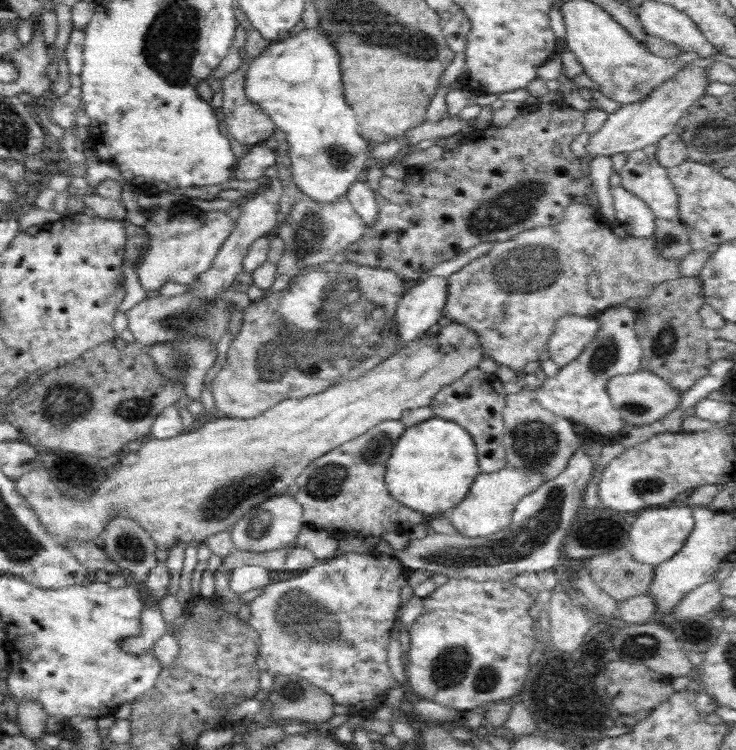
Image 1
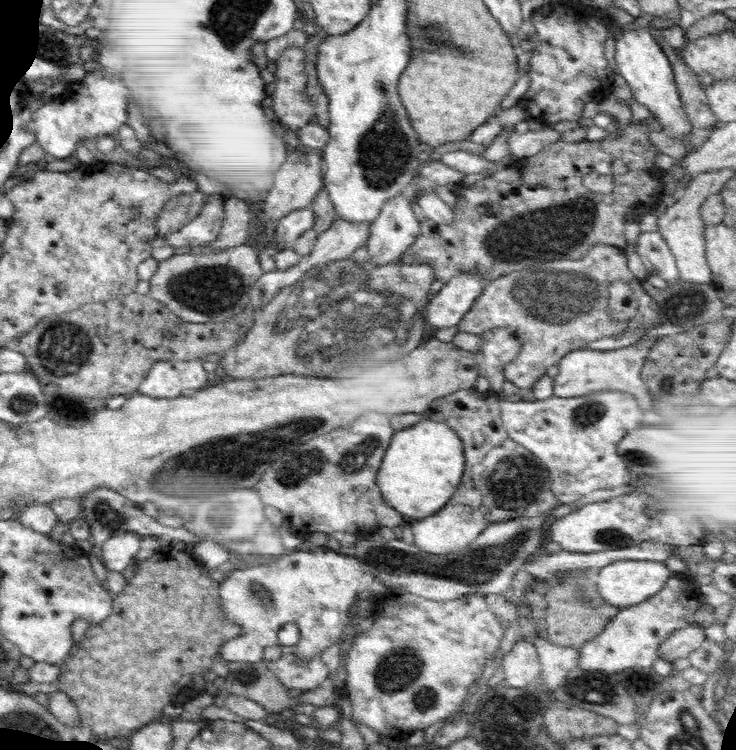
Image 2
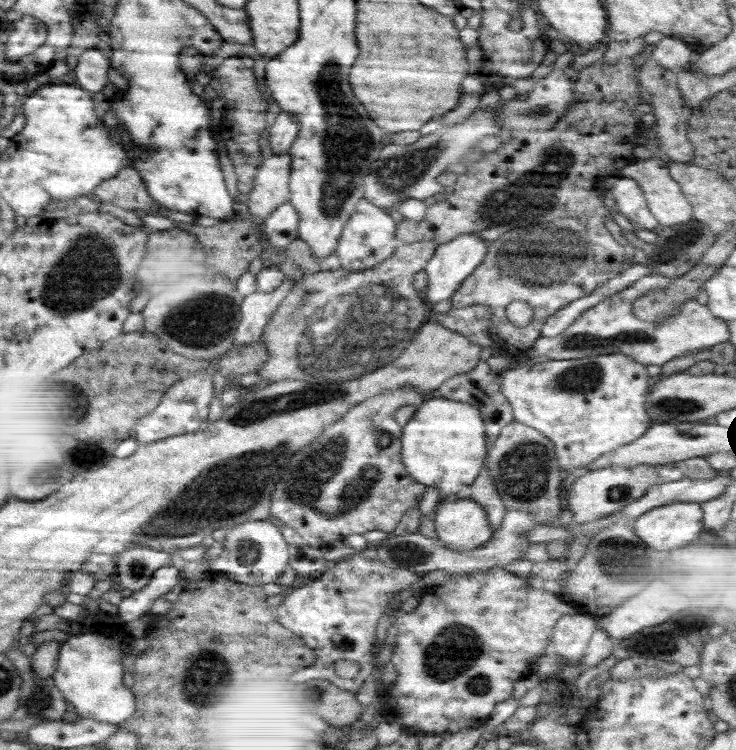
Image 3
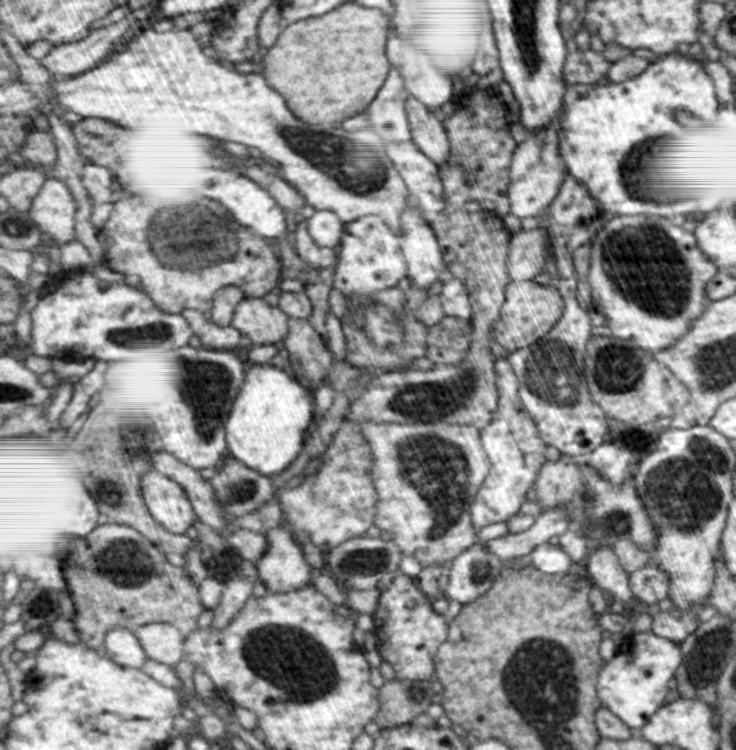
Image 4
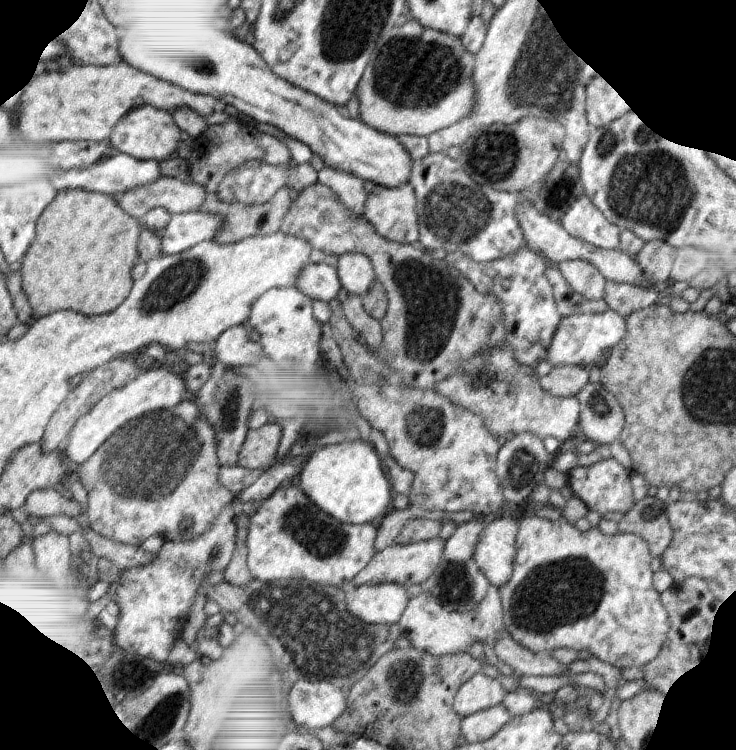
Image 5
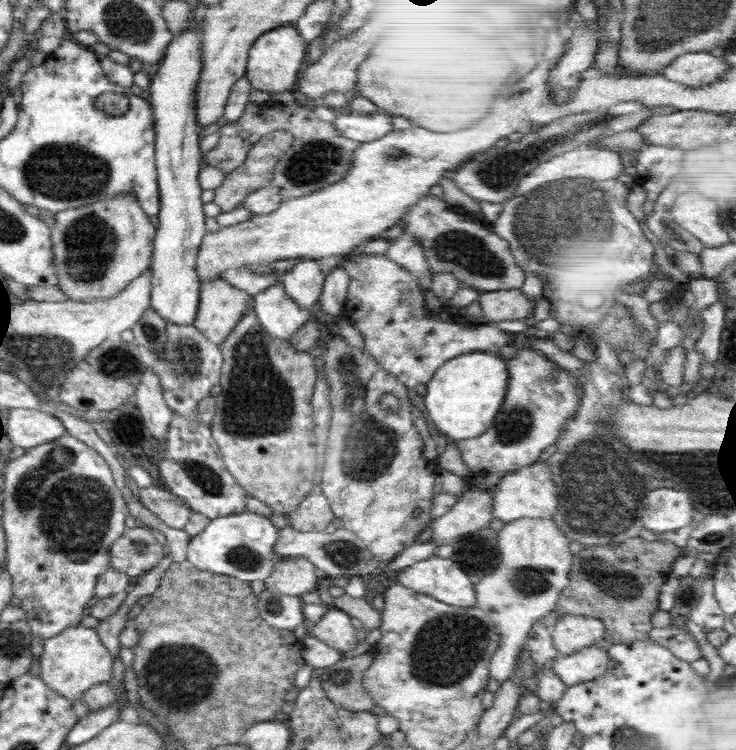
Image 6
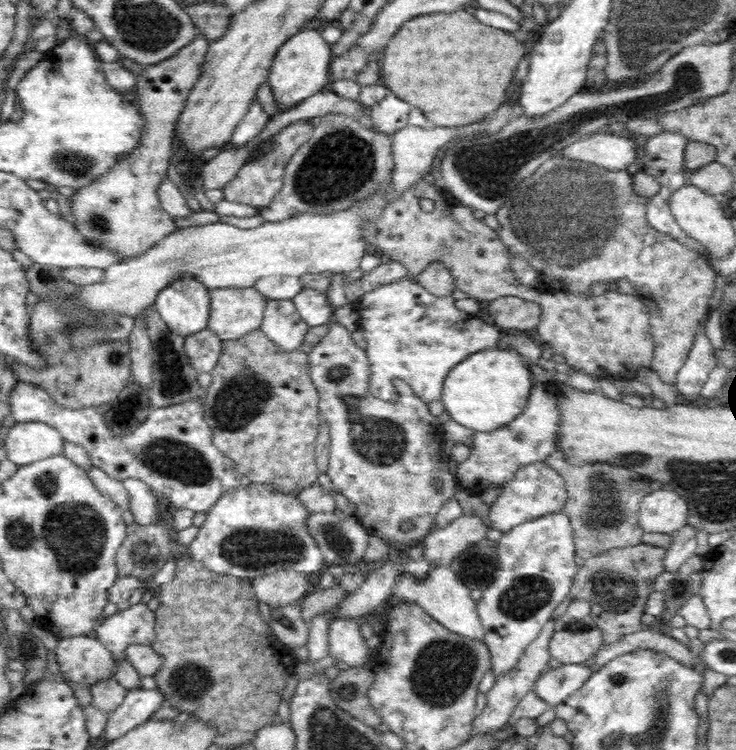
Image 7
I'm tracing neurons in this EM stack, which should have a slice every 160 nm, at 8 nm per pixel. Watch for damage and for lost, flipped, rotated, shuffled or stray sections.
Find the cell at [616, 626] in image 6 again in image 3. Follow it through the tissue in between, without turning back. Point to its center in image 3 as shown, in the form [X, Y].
[617, 565]

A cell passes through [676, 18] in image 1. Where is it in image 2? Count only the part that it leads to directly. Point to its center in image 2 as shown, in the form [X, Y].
[727, 102]

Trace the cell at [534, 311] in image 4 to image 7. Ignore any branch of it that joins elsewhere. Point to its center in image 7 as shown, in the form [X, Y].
[233, 313]

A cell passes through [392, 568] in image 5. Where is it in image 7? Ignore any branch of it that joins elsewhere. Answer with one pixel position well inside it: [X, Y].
[440, 547]

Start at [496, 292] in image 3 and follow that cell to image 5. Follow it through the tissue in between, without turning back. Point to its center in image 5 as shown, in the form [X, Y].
[158, 469]

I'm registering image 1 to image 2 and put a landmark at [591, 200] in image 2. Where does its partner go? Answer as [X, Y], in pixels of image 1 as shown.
[555, 162]

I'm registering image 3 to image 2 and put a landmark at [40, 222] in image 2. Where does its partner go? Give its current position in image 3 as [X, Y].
[18, 285]

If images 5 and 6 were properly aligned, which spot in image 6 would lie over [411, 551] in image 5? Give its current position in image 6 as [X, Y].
[475, 497]

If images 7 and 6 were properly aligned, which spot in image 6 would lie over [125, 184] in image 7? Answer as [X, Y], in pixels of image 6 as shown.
[118, 195]

